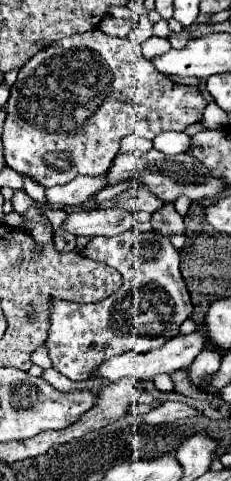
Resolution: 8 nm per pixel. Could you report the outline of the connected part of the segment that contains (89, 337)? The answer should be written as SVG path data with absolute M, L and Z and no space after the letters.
M136 229L126 231L116 237L94 237L86 249L84 255L96 261L104 261L106 265L114 267L122 275L122 287L108 299L100 303L88 303L88 305L78 305L78 303L66 303L66 301L56 301L50 309L50 333L48 333L48 343L46 349L50 353L50 359L54 363L54 369L62 375L66 375L72 381L84 381L90 377L90 373L102 365L106 359L126 353L126 351L150 351L156 347L162 347L168 339L178 335L180 325L190 317L192 313L192 301L186 289L186 283L180 275L180 255L170 243L168 237L162 237L160 233L140 233Z

